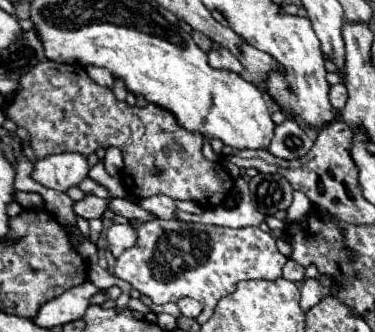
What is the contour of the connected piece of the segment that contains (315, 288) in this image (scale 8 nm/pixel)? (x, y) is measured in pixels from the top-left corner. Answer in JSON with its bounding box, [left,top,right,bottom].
[300,279,324,311]

